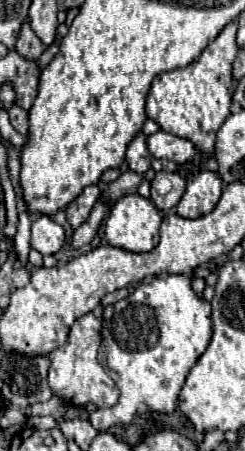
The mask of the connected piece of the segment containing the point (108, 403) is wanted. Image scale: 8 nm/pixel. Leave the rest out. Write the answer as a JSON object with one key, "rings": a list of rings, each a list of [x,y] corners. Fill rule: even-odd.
{"rings":[[[94,313],[82,315],[68,333],[68,341],[64,347],[52,351],[48,355],[50,359],[50,369],[48,369],[48,385],[52,393],[60,399],[64,399],[68,405],[74,407],[86,407],[86,405],[96,405],[96,407],[112,407],[118,403],[118,387],[106,373],[106,369],[98,363],[98,349],[100,349],[100,327],[102,319],[98,319]]]}

